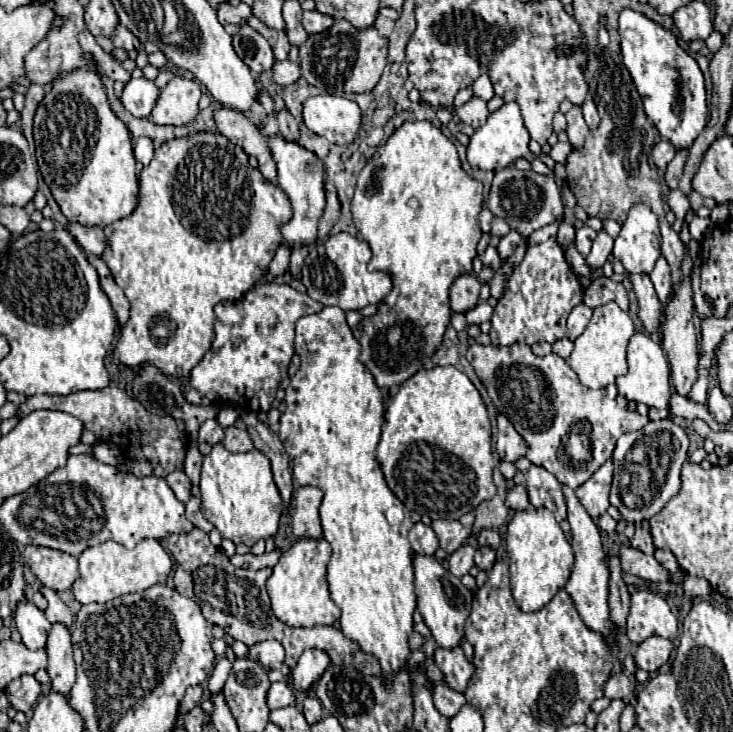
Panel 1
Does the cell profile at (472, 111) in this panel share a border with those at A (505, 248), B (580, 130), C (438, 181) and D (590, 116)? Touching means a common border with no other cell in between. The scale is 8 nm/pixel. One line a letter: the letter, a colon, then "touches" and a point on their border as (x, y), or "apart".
A: apart
B: apart
C: apart
D: apart

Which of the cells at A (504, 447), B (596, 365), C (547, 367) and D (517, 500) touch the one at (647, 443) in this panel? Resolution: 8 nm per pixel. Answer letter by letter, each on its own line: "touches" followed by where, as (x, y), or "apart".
A: apart
B: apart
C: touches (626, 433)
D: apart

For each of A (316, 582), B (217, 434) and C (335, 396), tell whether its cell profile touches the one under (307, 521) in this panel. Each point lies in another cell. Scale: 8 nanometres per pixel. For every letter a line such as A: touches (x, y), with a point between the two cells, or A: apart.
A: touches (310, 537)
B: apart
C: touches (319, 504)

